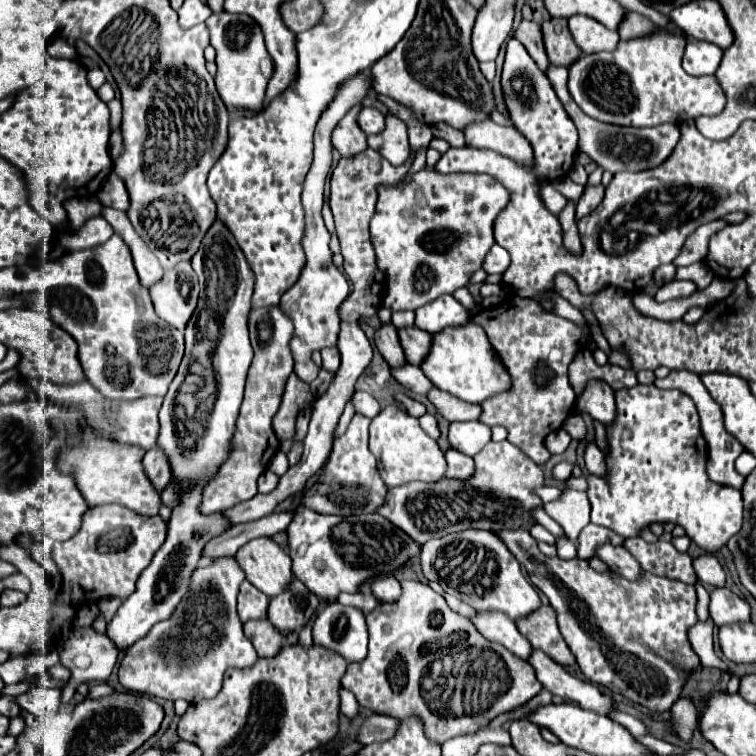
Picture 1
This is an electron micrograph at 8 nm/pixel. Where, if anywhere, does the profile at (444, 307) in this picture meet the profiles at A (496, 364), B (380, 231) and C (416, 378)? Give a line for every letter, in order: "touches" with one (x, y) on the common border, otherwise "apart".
A: touches (452, 326)
B: touches (433, 300)
C: apart

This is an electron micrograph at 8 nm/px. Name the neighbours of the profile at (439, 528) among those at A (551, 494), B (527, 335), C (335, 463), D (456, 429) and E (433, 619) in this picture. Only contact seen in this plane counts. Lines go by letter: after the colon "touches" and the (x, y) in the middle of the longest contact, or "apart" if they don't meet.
A: touches (538, 495)
B: touches (523, 452)
C: touches (383, 500)
D: touches (482, 449)
E: apart

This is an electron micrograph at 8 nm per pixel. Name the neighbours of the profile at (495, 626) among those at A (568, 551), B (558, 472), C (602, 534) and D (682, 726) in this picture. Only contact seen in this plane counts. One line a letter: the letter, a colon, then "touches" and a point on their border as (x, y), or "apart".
A: apart
B: apart
C: apart
D: apart

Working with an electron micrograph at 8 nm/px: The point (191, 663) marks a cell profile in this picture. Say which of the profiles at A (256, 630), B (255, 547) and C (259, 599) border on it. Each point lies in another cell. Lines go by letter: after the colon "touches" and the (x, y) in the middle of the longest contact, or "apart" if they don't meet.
A: touches (249, 640)
B: touches (240, 567)
C: touches (236, 602)

